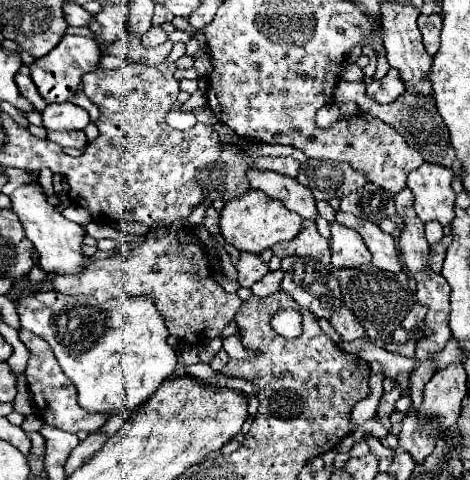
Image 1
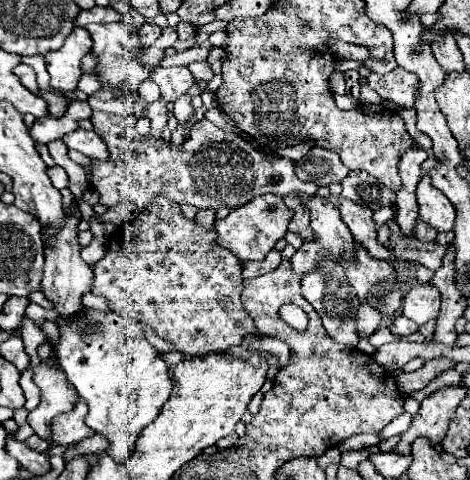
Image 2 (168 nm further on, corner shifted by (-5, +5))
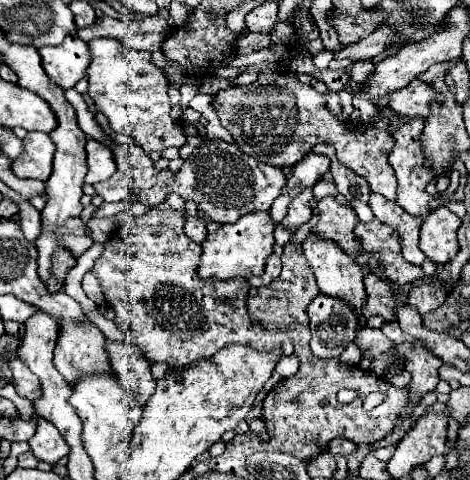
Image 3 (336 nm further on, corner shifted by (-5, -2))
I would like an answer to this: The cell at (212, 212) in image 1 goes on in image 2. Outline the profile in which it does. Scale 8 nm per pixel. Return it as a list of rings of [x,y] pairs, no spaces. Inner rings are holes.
[[[213,209],[197,211],[195,221],[197,221],[197,223],[201,223],[205,229],[213,229],[213,227],[215,227],[215,211],[213,211]]]

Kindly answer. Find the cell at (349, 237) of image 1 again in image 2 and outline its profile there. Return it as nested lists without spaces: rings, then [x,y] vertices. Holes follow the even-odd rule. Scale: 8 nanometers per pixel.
[[[355,241],[355,251],[351,261],[341,261],[345,275],[353,289],[357,291],[359,301],[365,301],[365,293],[369,291],[369,285],[375,285],[377,281],[389,281],[389,289],[395,289],[395,271],[389,263],[379,261],[369,255],[369,251]]]

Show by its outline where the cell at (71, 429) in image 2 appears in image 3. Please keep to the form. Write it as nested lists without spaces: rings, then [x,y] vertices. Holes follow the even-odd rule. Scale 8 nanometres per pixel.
[[[39,424],[35,436],[29,440],[29,446],[37,460],[49,464],[55,464],[59,458],[67,456],[69,452],[69,446],[65,444],[57,428],[53,428],[53,424]]]

